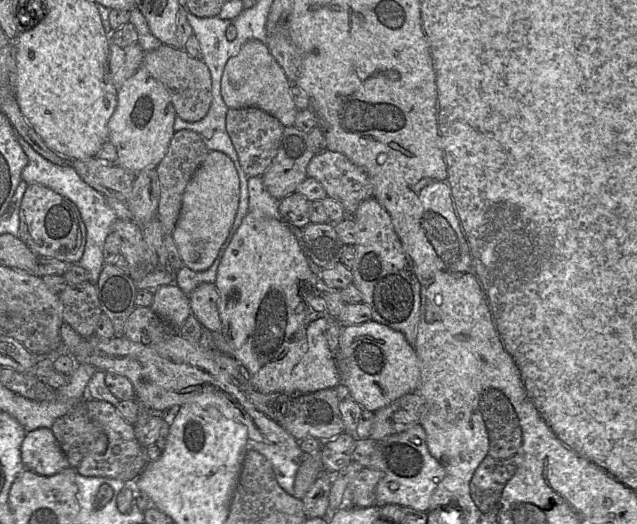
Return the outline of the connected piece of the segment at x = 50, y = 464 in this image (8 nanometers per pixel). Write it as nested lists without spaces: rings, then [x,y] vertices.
[[[47,427],[27,432],[20,451],[24,467],[40,476],[52,476],[70,467],[53,432]]]

